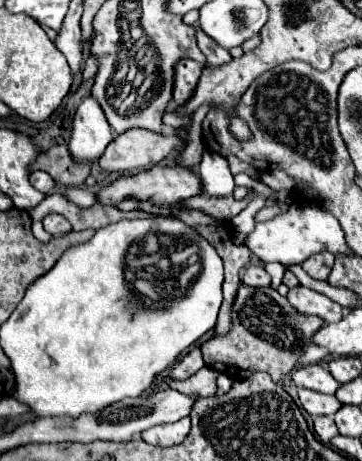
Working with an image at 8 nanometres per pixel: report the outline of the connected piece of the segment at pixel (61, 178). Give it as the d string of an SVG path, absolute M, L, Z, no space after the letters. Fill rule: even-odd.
M53 145L37 157L31 169L47 171L63 187L83 187L89 177L91 165L75 165L67 151L67 145Z

